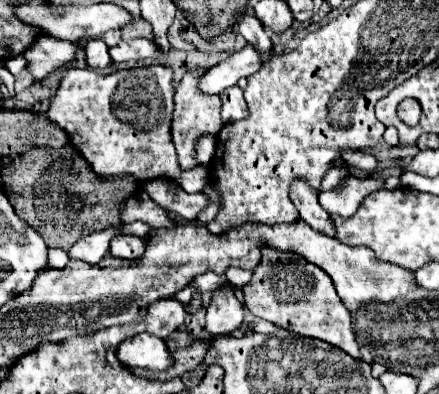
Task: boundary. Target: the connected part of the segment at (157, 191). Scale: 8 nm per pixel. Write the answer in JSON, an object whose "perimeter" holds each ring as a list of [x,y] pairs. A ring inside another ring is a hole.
{"perimeter":[[[158,180],[158,182],[146,182],[144,190],[158,200],[158,204],[170,212],[174,212],[180,218],[196,218],[204,208],[208,208],[208,196],[204,192],[188,194],[182,188],[172,188],[170,184]]]}

